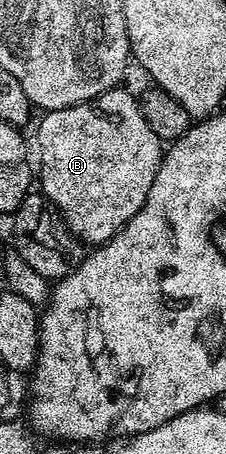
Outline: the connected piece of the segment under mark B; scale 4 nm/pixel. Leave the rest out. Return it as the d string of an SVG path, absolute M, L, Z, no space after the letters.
M125 89L106 91L87 103L49 111L42 117L39 163L37 159L37 183L43 186L40 187L42 194L62 213L76 239L87 245L108 243L146 205L153 177L157 177L159 162L163 159L164 144L149 129L140 100Z

